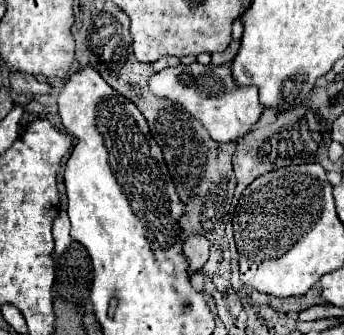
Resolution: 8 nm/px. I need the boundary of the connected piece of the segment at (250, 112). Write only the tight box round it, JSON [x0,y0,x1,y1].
[149,64,263,142]

